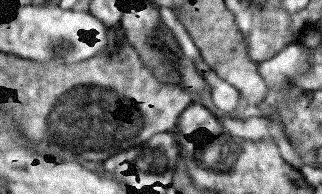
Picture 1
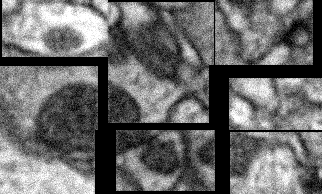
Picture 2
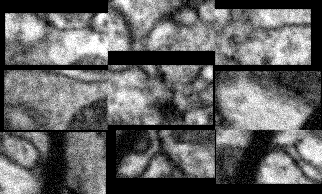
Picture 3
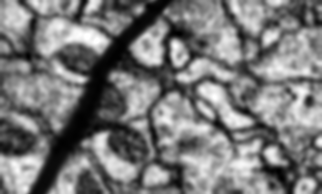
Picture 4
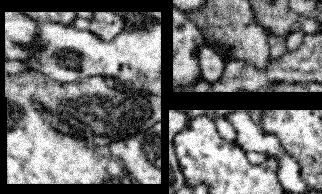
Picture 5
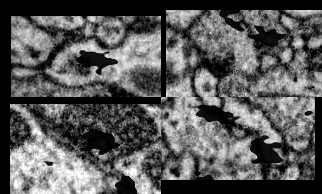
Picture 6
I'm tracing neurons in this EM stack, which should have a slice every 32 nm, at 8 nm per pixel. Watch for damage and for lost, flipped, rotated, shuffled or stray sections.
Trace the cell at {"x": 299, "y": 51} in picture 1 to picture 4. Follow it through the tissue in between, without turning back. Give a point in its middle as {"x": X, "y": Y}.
{"x": 272, "y": 35}

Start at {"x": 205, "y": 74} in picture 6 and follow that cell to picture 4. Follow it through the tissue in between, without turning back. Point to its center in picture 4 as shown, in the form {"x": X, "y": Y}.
{"x": 180, "y": 56}

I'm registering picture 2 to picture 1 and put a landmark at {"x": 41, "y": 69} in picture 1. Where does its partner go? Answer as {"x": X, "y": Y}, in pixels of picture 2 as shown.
{"x": 32, "y": 70}

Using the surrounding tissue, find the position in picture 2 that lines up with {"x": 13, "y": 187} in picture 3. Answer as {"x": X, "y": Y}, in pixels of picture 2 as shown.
{"x": 94, "y": 38}

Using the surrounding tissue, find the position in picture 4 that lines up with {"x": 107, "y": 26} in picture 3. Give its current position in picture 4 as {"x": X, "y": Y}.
{"x": 95, "y": 16}

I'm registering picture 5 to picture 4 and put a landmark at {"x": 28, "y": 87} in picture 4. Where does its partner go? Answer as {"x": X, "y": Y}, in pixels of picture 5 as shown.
{"x": 13, "y": 83}

